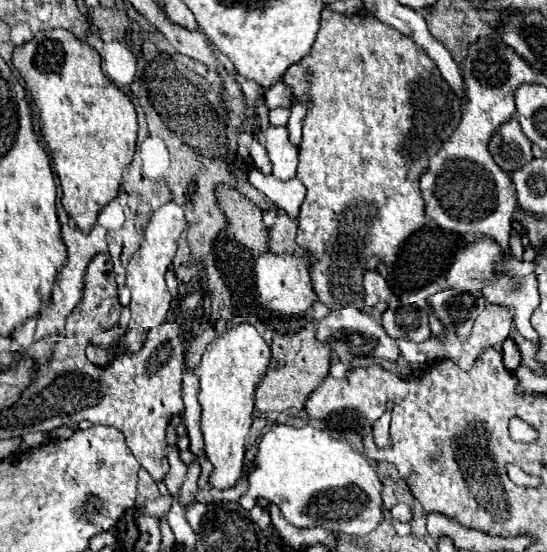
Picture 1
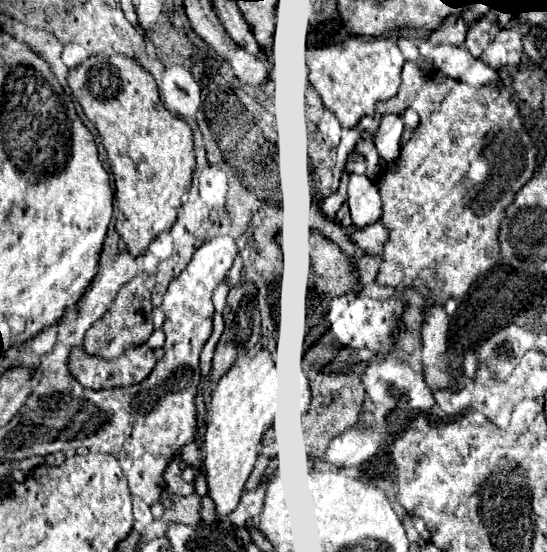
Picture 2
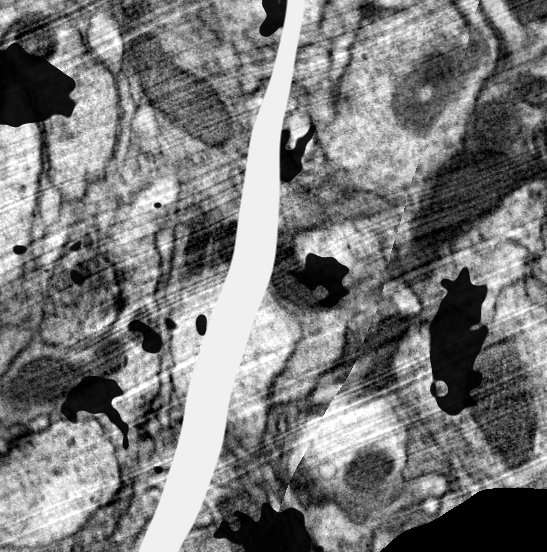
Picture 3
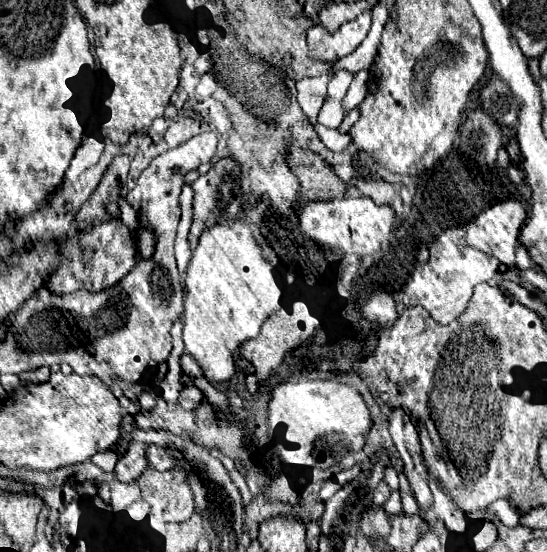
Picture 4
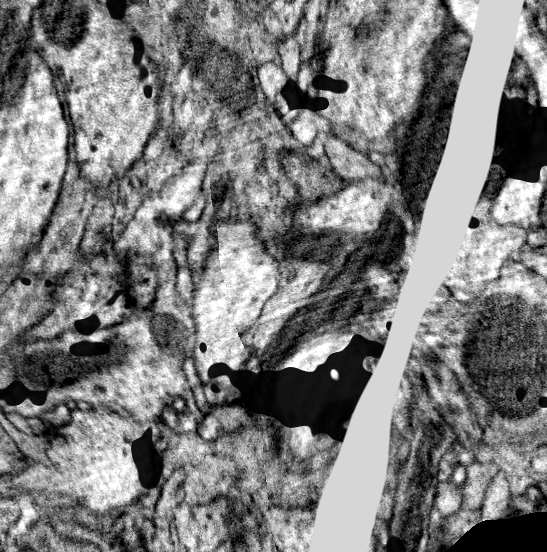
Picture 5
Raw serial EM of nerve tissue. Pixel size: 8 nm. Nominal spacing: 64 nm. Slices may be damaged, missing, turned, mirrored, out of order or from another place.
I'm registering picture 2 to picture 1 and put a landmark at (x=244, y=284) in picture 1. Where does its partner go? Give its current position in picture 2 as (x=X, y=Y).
(x=312, y=325)

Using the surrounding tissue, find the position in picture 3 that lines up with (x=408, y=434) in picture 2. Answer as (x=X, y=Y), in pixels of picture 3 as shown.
(x=403, y=345)

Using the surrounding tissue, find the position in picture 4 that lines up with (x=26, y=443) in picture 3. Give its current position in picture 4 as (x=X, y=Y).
(x=26, y=393)

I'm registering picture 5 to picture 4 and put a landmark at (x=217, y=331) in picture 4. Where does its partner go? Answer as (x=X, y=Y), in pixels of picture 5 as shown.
(x=227, y=356)

